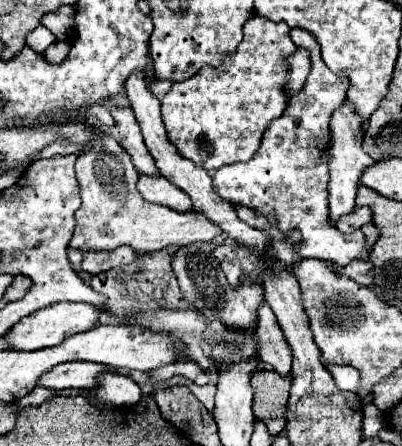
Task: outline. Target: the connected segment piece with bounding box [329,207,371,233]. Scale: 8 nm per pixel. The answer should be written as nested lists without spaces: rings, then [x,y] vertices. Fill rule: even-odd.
[[[361,207],[357,211],[353,211],[353,213],[347,213],[347,215],[339,217],[339,221],[329,219],[329,223],[341,233],[351,233],[351,231],[359,229],[361,225],[365,225],[369,221],[371,221],[371,209],[369,207]]]

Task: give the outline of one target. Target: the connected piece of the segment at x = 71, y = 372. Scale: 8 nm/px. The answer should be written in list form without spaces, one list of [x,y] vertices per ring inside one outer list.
[[[89,361],[61,363],[59,367],[53,367],[53,371],[43,375],[43,379],[39,379],[39,385],[49,387],[49,389],[89,391],[89,389],[95,389],[99,385],[97,377],[107,373],[107,371],[115,371],[115,369],[101,365],[101,363],[89,363]]]

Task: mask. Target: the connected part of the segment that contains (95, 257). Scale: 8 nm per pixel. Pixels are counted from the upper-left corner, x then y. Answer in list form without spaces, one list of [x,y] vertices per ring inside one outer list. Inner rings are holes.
[[[117,247],[115,251],[87,251],[81,261],[81,269],[91,275],[97,275],[97,273],[133,263],[141,255],[143,253],[131,251],[131,247]]]

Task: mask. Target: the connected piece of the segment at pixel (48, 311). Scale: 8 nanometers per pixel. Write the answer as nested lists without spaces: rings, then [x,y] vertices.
[[[55,303],[53,307],[39,309],[33,315],[21,319],[5,335],[5,341],[7,341],[7,347],[13,351],[37,351],[37,349],[45,349],[45,347],[55,347],[55,345],[63,343],[67,337],[95,327],[95,323],[99,321],[99,315],[101,315],[101,311],[97,311],[95,307],[91,307],[87,303]]]

